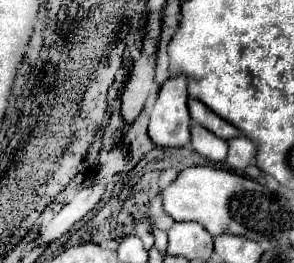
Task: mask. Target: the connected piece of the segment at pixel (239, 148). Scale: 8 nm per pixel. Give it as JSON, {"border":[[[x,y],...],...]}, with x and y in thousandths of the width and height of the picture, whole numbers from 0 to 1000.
{"border":[[[810,517],[776,532],[776,601],[769,624],[803,639],[803,646],[837,646],[837,631],[864,624],[871,608],[871,548],[857,548],[857,532],[844,532],[837,517]]]}

